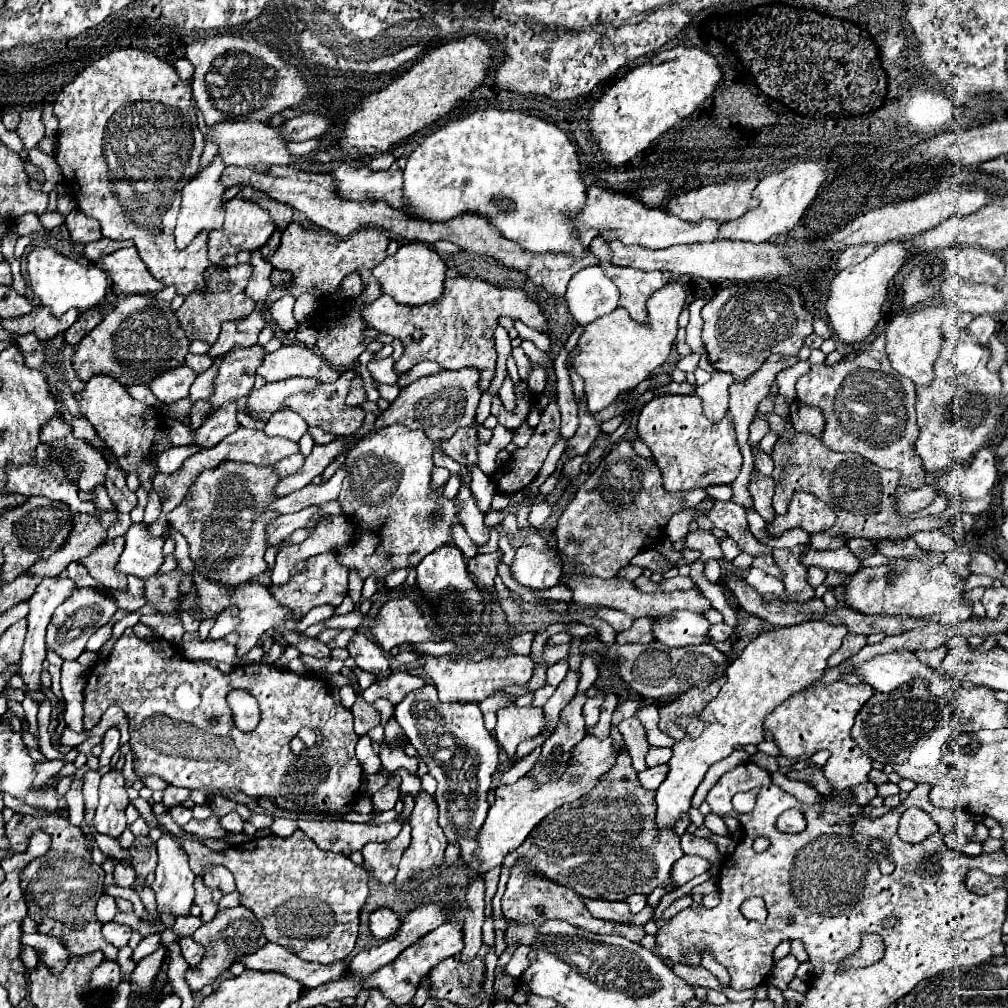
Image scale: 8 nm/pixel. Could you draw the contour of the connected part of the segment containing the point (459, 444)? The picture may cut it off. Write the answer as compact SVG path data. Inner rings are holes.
M475 421L475 425L471 427L463 427L463 429L457 429L457 433L447 441L443 443L443 451L455 459L457 463L461 465L477 465L477 449L479 449L479 437L477 437L477 429L479 429L479 423Z

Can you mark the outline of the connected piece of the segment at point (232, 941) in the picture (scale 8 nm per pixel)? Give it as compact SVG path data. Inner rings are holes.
M239 905L239 907L233 907L233 909L221 909L217 911L217 915L203 923L195 933L193 933L195 941L199 941L201 945L205 945L205 961L201 961L201 967L199 973L193 973L193 971L187 971L185 979L187 979L187 985L189 989L195 993L195 991L201 991L203 985L207 983L213 983L218 977L225 973L232 965L235 957L241 957L241 955L253 954L262 948L268 941L263 937L263 929L261 929L261 923L253 914L251 909Z

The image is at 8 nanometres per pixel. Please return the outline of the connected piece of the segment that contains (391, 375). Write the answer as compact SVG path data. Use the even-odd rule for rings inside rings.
M383 359L383 362L370 362L367 368L377 382L395 385L398 382L398 375L393 370L393 366L393 359Z

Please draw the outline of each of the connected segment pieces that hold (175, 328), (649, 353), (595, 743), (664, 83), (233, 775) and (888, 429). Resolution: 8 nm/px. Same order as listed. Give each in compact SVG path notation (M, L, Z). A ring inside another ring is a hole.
M143 293L143 295L127 295L113 311L109 311L103 321L87 333L75 351L73 357L73 367L79 375L81 381L89 381L93 375L109 375L123 383L125 387L129 385L149 385L155 377L161 373L185 365L185 355L189 353L191 341L185 337L185 331L171 309L169 301L159 301L153 293Z
M667 283L655 291L647 301L647 321L637 323L623 307L589 323L579 339L579 357L575 359L577 373L585 379L585 393L593 413L605 409L621 393L637 387L659 365L665 363L677 335L677 317L687 299L687 287L681 283Z
M585 735L583 741L571 749L569 763L565 767L565 773L559 779L549 781L549 783L535 783L535 779L531 775L523 775L513 785L501 785L495 791L495 801L487 813L487 819L479 831L479 837L477 837L477 841L479 841L477 857L483 863L479 873L499 867L503 863L505 855L511 853L513 849L517 849L527 839L531 829L543 817L547 817L551 811L555 811L557 807L561 807L565 803L573 803L581 795L589 793L601 781L601 777L615 765L615 759L623 751L625 751L625 747L617 747L611 735L601 741L595 735L589 735L589 737Z
M677 45L653 55L645 65L631 69L591 109L589 129L599 143L605 161L625 165L639 151L649 147L661 133L699 109L723 81L723 67L717 57L699 47Z
M121 635L113 647L113 651L109 653L107 659L103 661L97 661L97 665L91 669L89 673L89 679L87 679L87 685L83 689L83 725L85 727L93 727L97 725L97 721L101 719L101 715L107 711L107 707L111 705L119 705L127 717L129 717L129 735L131 735L131 751L133 751L133 765L135 765L135 773L137 777L143 777L143 775L157 775L161 777L163 781L167 781L169 785L177 785L177 787L185 787L185 789L199 789L203 791L205 795L213 795L213 793L219 793L219 791L239 791L247 797L271 797L281 809L287 809L287 811L301 811L303 807L307 811L339 811L339 813L345 813L349 811L347 805L357 797L359 793L359 785L361 785L361 777L363 777L363 769L355 757L355 745L359 741L359 735L355 735L353 731L353 721L351 721L351 711L345 709L343 705L335 703L333 701L333 695L325 683L325 679L321 675L297 675L289 669L277 669L275 665L235 665L233 671L229 675L221 673L217 667L211 667L211 665L205 665L205 663L193 663L193 661L187 661L181 653L175 653L173 651L175 647L167 641L167 639L161 639L161 637L153 637L153 639L139 639L137 635ZM237 687L245 687L249 689L253 695L257 695L257 701L261 705L261 723L255 731L251 733L243 733L239 729L235 729L233 725L233 719L231 719L231 711L227 707L227 701L225 701L225 695L227 691L231 689L237 689ZM301 727L311 727L313 731L321 731L323 735L323 747L309 747L301 757L295 757L289 749L289 741L299 733Z
M879 335L869 343L867 349L857 351L853 357L845 357L833 365L819 363L813 365L807 375L803 375L797 381L797 401L805 403L809 407L821 409L825 417L825 427L821 431L821 441L835 453L847 453L855 451L861 457L869 459L871 463L883 467L883 469L897 469L901 471L899 485L907 485L911 489L917 489L925 485L925 469L923 461L915 453L915 441L919 437L919 427L915 419L915 385L911 379L901 377L889 363L885 353L885 335Z

